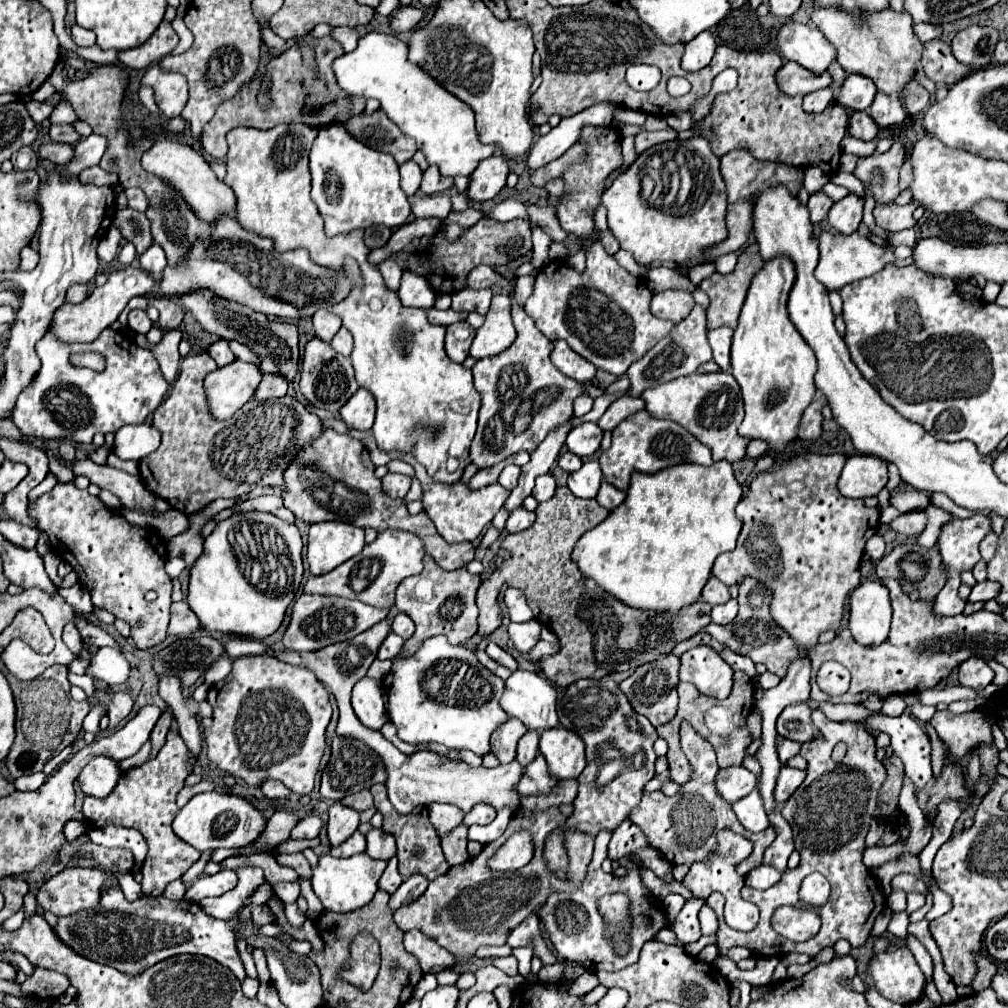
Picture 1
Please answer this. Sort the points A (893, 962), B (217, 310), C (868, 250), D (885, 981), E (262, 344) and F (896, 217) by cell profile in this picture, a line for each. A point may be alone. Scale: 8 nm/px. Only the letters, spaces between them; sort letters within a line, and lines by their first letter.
A D
B E
C
F

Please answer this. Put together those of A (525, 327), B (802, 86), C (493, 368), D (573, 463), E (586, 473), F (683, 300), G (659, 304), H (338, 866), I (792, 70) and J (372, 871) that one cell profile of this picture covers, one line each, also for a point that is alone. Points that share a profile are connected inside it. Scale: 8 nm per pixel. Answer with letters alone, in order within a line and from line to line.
A C
B I
D
E
F G
H J

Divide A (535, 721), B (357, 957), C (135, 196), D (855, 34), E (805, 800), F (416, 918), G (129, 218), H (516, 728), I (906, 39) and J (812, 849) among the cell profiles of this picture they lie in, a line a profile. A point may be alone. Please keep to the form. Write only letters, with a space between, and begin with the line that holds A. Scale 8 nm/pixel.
A
B
C
D I
E J
F
G
H

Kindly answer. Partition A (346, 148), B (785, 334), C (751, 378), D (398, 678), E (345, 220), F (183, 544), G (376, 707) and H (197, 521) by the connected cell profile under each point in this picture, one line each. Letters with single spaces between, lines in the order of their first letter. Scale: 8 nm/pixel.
A E
B C
D
F H
G

